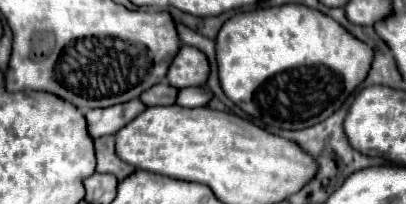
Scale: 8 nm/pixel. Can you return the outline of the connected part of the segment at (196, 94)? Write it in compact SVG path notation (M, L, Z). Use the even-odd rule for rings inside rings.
M196 86L196 88L182 88L178 92L176 104L186 106L186 108L196 108L196 106L206 106L212 98L212 92L208 86Z

